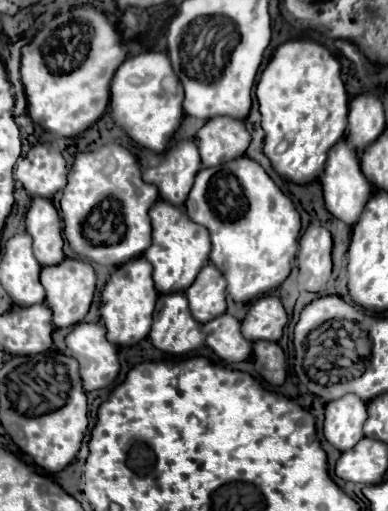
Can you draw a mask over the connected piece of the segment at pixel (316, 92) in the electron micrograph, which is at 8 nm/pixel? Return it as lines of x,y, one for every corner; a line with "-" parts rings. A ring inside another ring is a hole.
288,41
280,45
258,81
256,97
262,113
264,153
272,161
274,171
298,185
308,185
318,179
324,173
328,151
342,139
348,125
348,95
340,77
340,63
334,55
314,41

